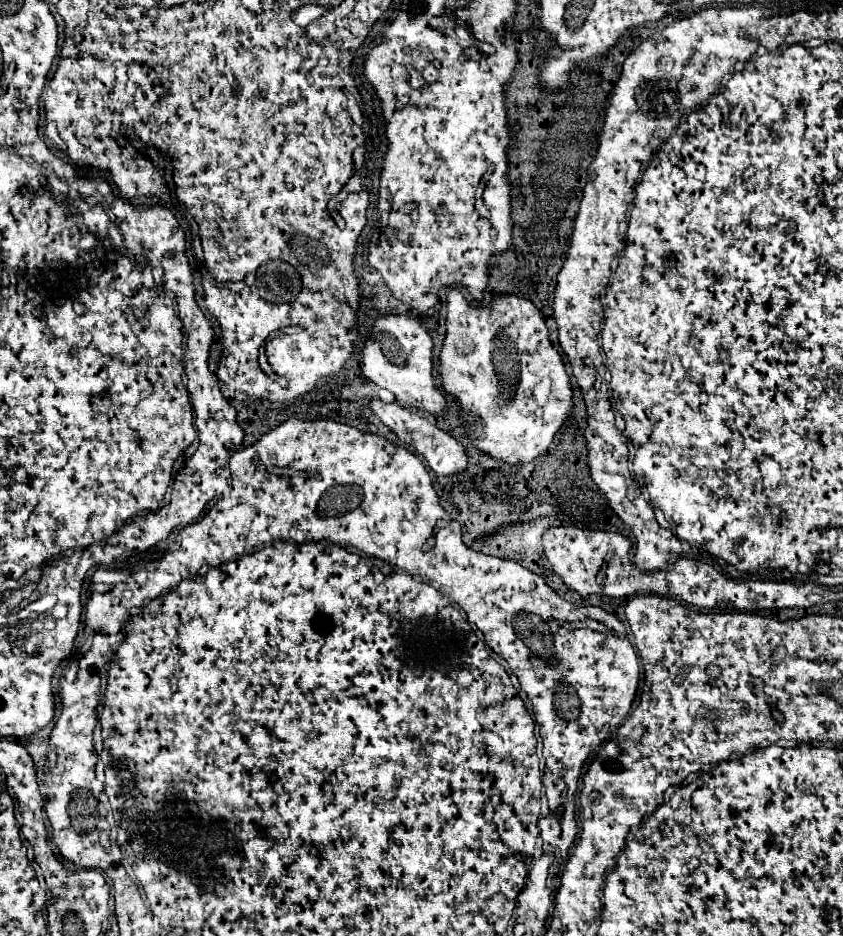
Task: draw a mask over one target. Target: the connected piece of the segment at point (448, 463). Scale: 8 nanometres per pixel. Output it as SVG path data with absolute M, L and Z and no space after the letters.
M373 398L373 400L369 402L369 408L373 410L373 414L375 414L385 426L389 426L389 428L399 436L399 440L401 440L403 444L411 446L417 454L421 454L421 456L427 460L429 468L431 468L435 474L439 474L439 476L455 476L455 474L463 474L463 472L467 470L469 458L467 458L467 454L465 454L463 444L459 444L453 436L449 436L447 432L443 432L443 430L437 428L435 424L431 424L427 418L421 418L415 410L403 408L403 406L395 404L395 402L393 402L393 404L385 404L385 402L381 402L379 398Z

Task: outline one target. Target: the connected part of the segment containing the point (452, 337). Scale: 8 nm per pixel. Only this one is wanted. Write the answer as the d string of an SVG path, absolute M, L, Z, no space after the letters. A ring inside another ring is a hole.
M449 288L447 290L447 338L445 338L445 344L443 344L443 350L441 350L439 372L443 374L445 392L455 396L455 400L467 412L471 412L477 418L475 420L475 430L473 430L473 444L479 450L483 450L485 454L489 454L493 458L499 458L499 460L505 460L509 464L523 464L523 462L531 462L533 458L537 458L545 448L549 448L555 434L559 432L559 428L565 424L565 420L573 412L571 380L569 380L569 374L565 372L565 364L563 364L561 354L555 350L555 346L549 340L549 328L545 324L545 316L541 314L541 310L537 310L537 306L531 300L525 300L517 294L493 294L489 304L477 304L477 302L467 302L459 288Z

